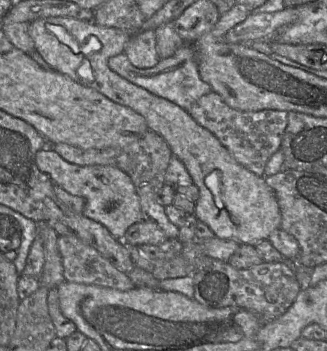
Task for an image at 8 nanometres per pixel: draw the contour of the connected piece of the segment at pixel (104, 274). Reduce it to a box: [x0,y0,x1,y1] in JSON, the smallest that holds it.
[58,233,135,291]

